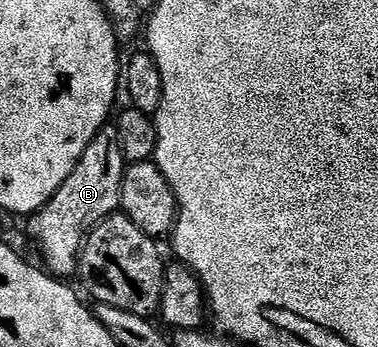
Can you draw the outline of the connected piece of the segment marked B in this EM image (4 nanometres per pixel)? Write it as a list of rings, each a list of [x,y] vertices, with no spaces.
[[[104,126],[100,130],[99,135],[93,138],[93,142],[85,150],[85,154],[81,154],[81,162],[73,170],[73,174],[69,174],[69,178],[65,178],[65,182],[57,190],[57,194],[53,194],[53,198],[40,210],[34,213],[26,221],[27,228],[31,231],[31,236],[35,239],[35,244],[39,247],[39,252],[43,255],[42,263],[45,265],[46,271],[50,272],[56,278],[71,278],[79,271],[79,256],[83,252],[83,246],[87,243],[88,236],[102,220],[109,216],[116,215],[120,211],[121,201],[123,199],[123,170],[125,161],[123,159],[123,151],[119,145],[119,135],[114,126]]]

